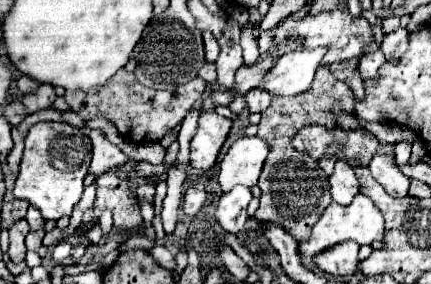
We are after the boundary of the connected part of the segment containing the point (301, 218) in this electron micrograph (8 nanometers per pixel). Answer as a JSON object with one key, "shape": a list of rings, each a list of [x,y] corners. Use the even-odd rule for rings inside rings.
{"shape":[[[320,66],[315,74],[311,87],[297,96],[277,96],[271,100],[271,106],[261,114],[259,136],[269,142],[269,158],[265,160],[265,170],[259,178],[261,188],[261,204],[255,212],[255,220],[273,222],[293,234],[297,240],[305,240],[309,236],[311,226],[317,222],[321,212],[331,204],[329,182],[319,162],[293,150],[291,138],[303,126],[321,124],[327,128],[335,126],[333,104],[353,104],[353,92],[345,82],[339,82],[331,74],[327,66]]]}

